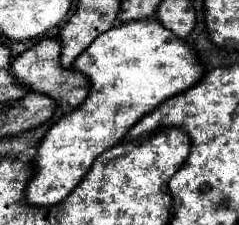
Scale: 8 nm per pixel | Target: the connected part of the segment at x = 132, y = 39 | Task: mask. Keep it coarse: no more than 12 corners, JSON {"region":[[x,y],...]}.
{"region":[[154,17],[74,61],[90,95],[34,155],[30,207],[60,203],[92,161],[204,73]]}

